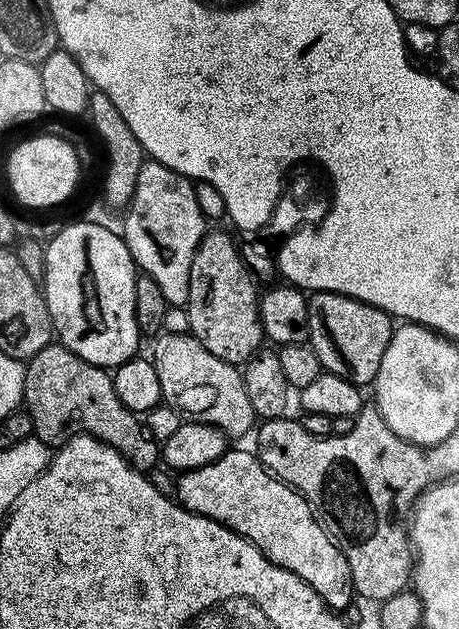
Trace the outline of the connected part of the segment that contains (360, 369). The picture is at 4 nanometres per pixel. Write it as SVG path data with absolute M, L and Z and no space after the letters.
M313 291L307 300L306 339L318 353L321 368L327 374L337 375L357 385L371 384L390 343L394 328L393 316L381 307L363 303L360 299L337 291Z

